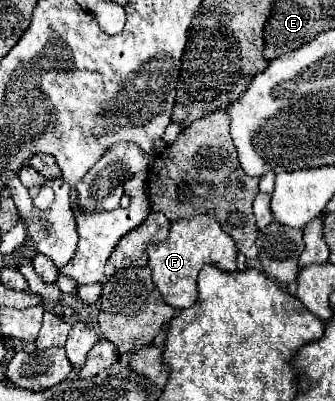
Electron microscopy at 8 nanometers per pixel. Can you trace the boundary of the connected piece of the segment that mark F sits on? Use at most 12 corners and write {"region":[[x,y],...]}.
{"region":[[212,215],[172,223],[148,247],[162,299],[182,311],[204,265],[236,271],[236,245]]}

